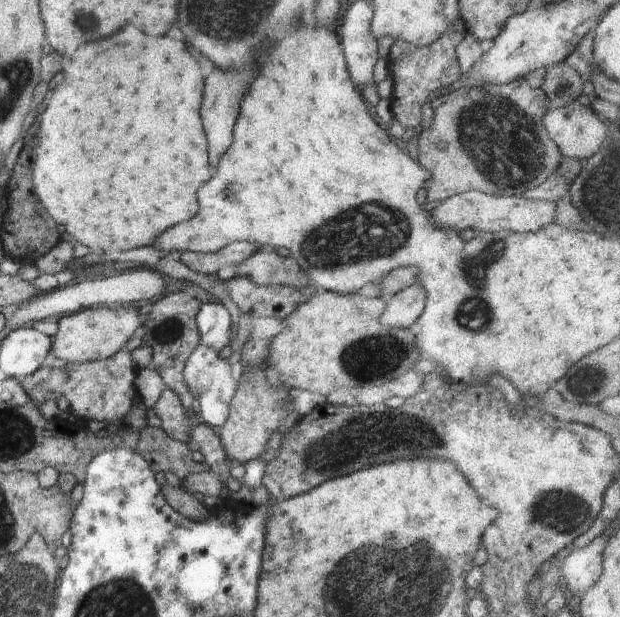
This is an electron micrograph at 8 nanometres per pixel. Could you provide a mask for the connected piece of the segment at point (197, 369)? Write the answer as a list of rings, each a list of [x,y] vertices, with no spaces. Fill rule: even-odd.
[[[202,343],[194,349],[188,357],[183,370],[183,377],[186,386],[193,392],[193,397],[200,404],[200,422],[209,428],[222,426],[230,414],[230,403],[236,392],[237,381],[232,377],[230,365],[233,360],[222,360],[219,352],[207,347]]]

